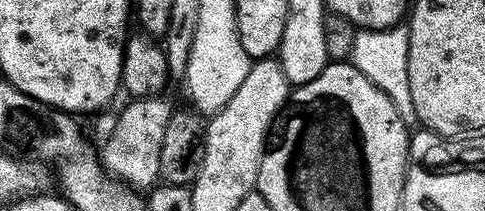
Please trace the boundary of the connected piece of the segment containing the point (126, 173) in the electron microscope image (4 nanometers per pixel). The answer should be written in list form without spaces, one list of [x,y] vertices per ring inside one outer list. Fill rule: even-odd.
[[[165,95],[139,97],[128,103],[130,105],[122,107],[105,146],[99,149],[99,160],[110,178],[118,177],[113,179],[125,181],[121,183],[141,191],[158,184],[161,176],[159,147],[163,145],[163,135],[167,132],[167,123],[173,118],[175,109],[169,106]]]

